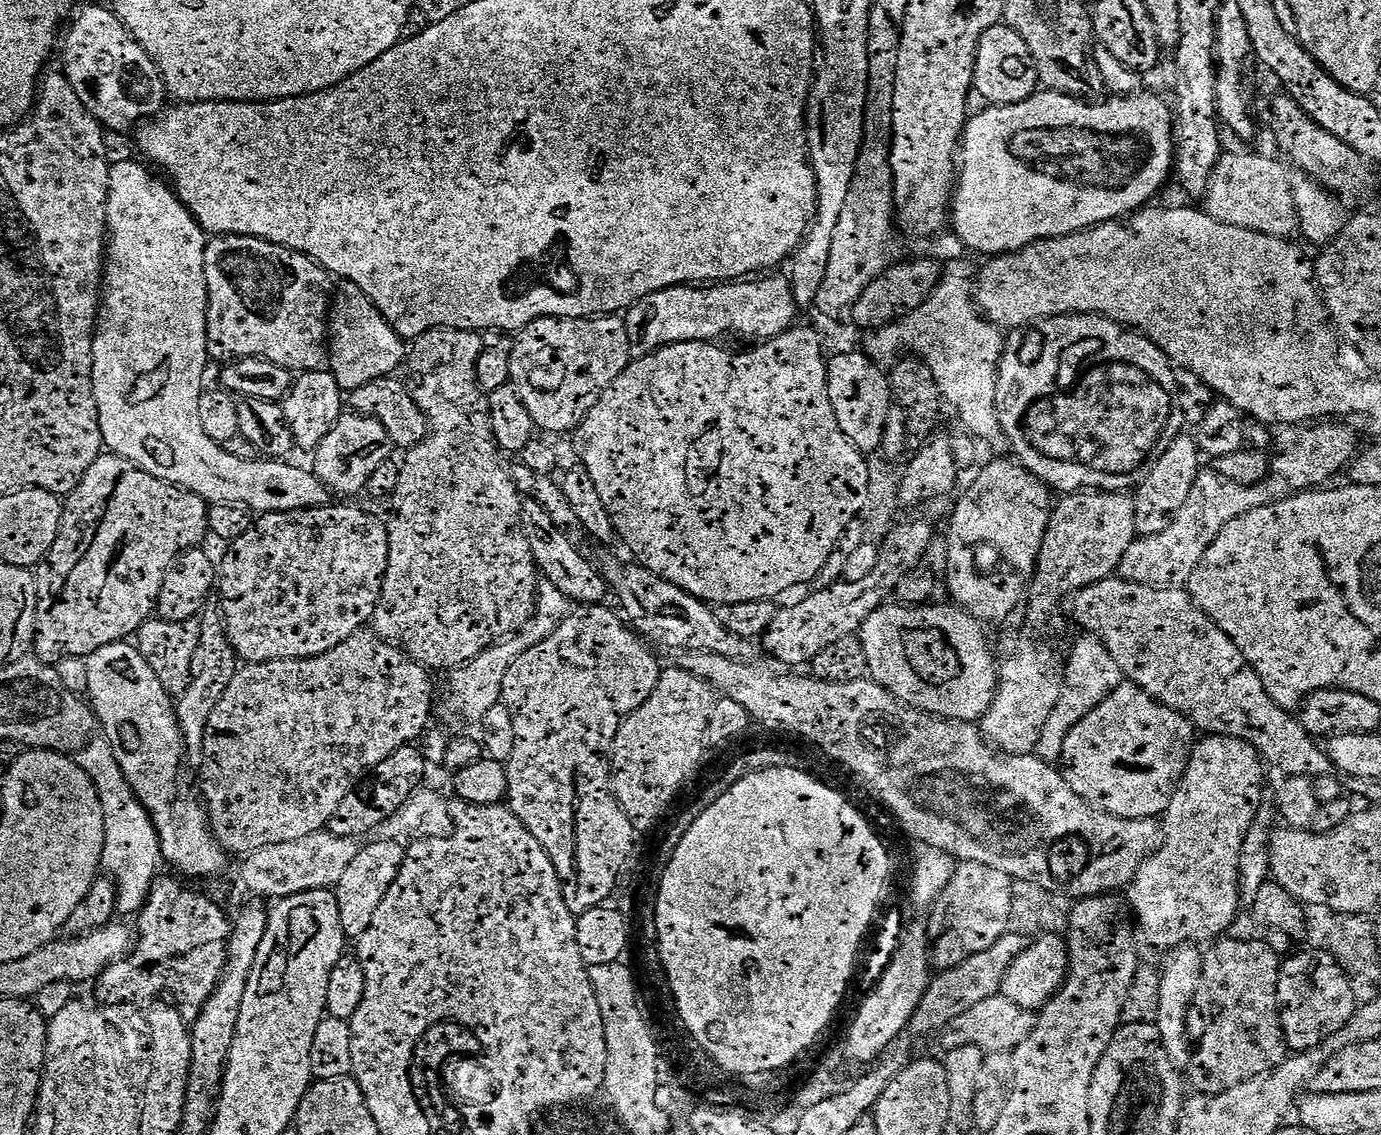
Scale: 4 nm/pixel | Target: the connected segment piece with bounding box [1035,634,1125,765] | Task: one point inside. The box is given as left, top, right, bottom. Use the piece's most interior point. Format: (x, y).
(1090, 674)

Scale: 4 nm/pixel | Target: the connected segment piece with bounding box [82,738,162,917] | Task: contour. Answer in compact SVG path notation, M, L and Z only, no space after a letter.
M103 739L94 740L87 745L89 748L85 750L84 756L88 761L83 761L82 767L96 786L104 815L104 853L100 862L103 871L116 885L117 913L121 917L135 917L144 907L148 890L161 871L160 839L152 824L152 816L144 809L130 782L126 782L122 770L117 766L116 759L112 757L112 747Z

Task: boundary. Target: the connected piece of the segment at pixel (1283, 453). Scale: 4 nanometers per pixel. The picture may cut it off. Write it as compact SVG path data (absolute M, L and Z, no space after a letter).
M1316 422L1311 426L1284 426L1279 429L1276 436L1276 457L1271 457L1271 475L1289 484L1292 490L1316 490L1327 482L1331 476L1336 476L1345 471L1358 455L1356 436L1348 422Z

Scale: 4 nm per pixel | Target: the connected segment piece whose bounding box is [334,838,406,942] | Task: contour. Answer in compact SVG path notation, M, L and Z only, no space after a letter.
M376 838L373 841L373 844L365 843L361 847L358 858L350 862L346 874L342 874L342 882L338 882L334 889L342 918L342 930L352 942L359 940L362 934L366 934L366 930L370 930L370 922L374 922L374 914L378 906L382 906L390 886L394 886L406 855L405 845L399 839Z

